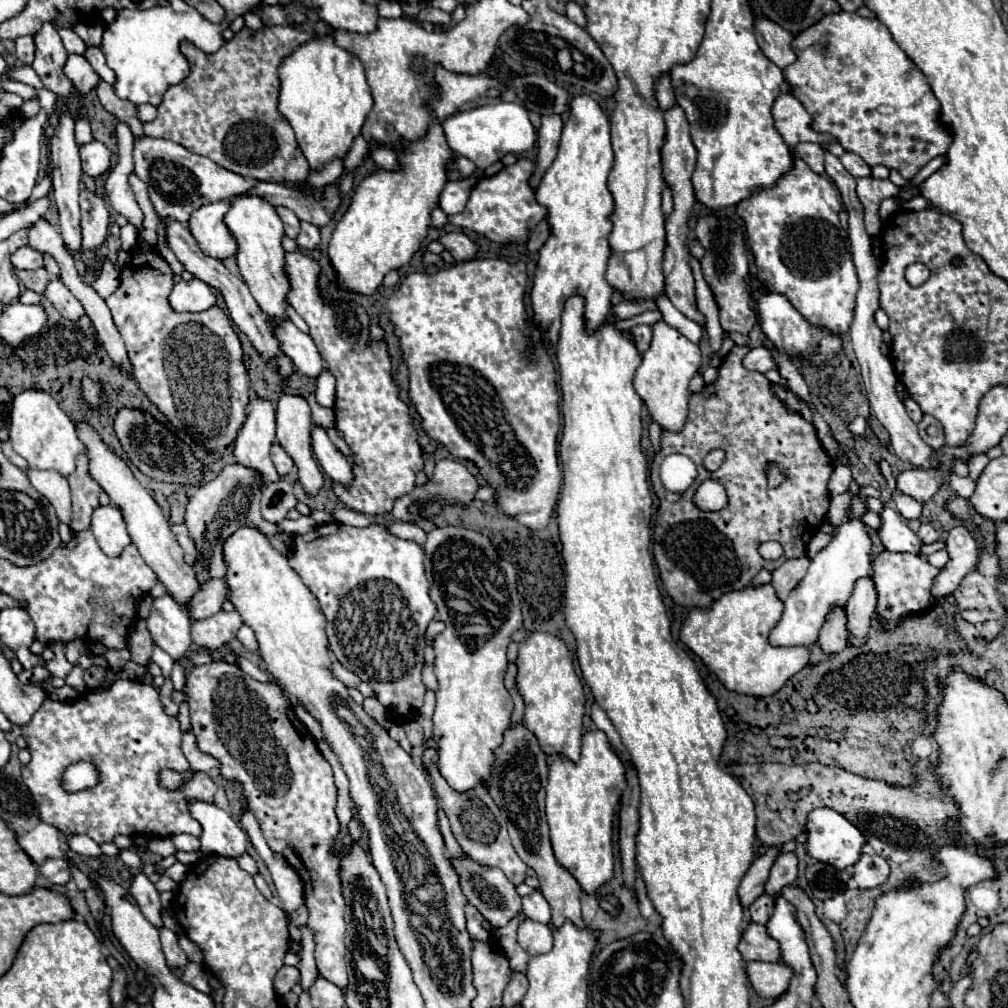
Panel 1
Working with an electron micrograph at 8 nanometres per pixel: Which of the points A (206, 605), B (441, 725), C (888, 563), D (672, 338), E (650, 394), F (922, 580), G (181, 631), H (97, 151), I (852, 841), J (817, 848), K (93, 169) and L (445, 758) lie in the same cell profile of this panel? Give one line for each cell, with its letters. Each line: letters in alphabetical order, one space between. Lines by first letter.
A
B L
C F
D E
G
H K
I J

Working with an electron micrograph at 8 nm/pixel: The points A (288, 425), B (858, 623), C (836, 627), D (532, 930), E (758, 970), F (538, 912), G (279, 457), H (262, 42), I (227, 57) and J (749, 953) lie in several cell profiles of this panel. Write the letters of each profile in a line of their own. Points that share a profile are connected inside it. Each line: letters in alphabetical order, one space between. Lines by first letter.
A
B
C
D
E
F
G
H I
J

